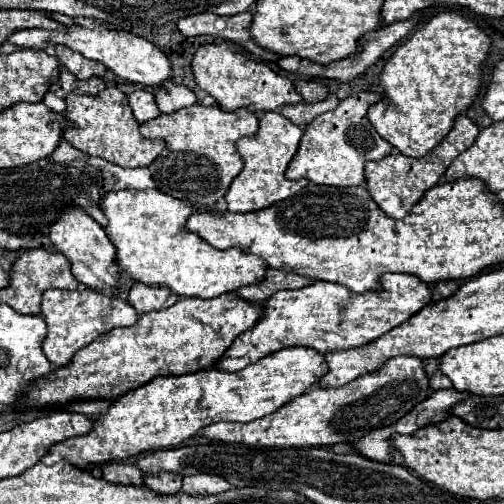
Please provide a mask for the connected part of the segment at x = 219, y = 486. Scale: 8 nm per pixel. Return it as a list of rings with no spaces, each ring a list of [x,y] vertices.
[[[197,473],[197,475],[183,477],[183,491],[187,495],[219,495],[229,489],[231,485],[225,479],[221,479],[219,475]]]

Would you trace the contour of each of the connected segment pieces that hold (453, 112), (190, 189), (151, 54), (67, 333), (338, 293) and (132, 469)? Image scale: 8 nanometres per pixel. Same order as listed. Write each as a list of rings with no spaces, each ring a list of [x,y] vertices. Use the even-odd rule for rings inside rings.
[[[455,11],[437,13],[385,63],[381,85],[387,97],[369,109],[371,125],[407,157],[425,157],[449,133],[455,117],[473,105],[483,85],[483,63],[489,53],[491,39],[471,19]]]
[[[191,105],[179,109],[169,115],[159,115],[141,125],[141,135],[151,139],[163,139],[167,143],[165,151],[149,165],[153,181],[157,189],[181,199],[189,201],[199,209],[215,209],[219,201],[225,197],[231,181],[241,173],[243,159],[235,149],[237,139],[255,135],[259,129],[259,119],[249,109],[223,111],[221,107],[205,107]]]
[[[71,25],[67,31],[45,31],[45,29],[25,29],[25,31],[15,31],[9,37],[9,43],[17,47],[29,47],[29,49],[47,49],[49,45],[67,45],[69,49],[81,53],[85,59],[93,59],[103,63],[107,69],[111,69],[115,75],[119,75],[125,81],[131,83],[141,83],[141,85],[151,85],[157,87],[165,81],[171,79],[171,63],[167,55],[153,43],[131,35],[127,31],[109,31],[103,25],[97,25],[95,29],[85,29],[81,25]]]
[[[49,289],[45,291],[43,305],[41,305],[41,317],[47,323],[47,339],[43,341],[43,353],[55,367],[69,365],[73,359],[73,353],[87,347],[91,341],[99,339],[107,331],[121,327],[121,325],[133,325],[139,319],[137,311],[133,311],[133,307],[127,301],[97,293],[91,289],[85,289],[85,291]]]
[[[387,273],[381,277],[381,283],[383,291],[367,293],[353,293],[347,287],[329,281],[315,281],[313,285],[297,291],[277,291],[265,303],[263,319],[233,341],[229,351],[219,359],[217,369],[241,371],[265,355],[297,345],[311,347],[319,353],[361,347],[379,339],[383,333],[391,331],[423,307],[431,305],[429,283],[417,279],[415,275]]]
[[[105,463],[103,477],[109,483],[127,483],[127,485],[143,485],[143,473],[137,469],[137,465],[125,465],[125,463]]]

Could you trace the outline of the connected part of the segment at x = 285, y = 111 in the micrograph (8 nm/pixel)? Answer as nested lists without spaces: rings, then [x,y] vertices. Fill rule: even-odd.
[[[329,93],[329,97],[325,101],[319,101],[315,105],[311,103],[295,103],[295,105],[283,105],[281,107],[281,115],[285,115],[287,119],[291,119],[293,123],[297,123],[301,129],[305,129],[317,115],[335,109],[339,105],[339,99]]]

